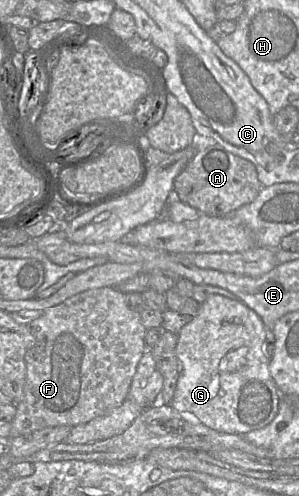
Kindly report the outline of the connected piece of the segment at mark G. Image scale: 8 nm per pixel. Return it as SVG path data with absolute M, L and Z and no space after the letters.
M219 294L210 295L203 303L200 304L197 315L190 322L186 323L178 334L178 342L175 353L180 362L180 376L170 405L183 416L189 416L191 418L196 417L204 425L218 432L244 436L252 430L267 426L276 417L280 402L280 392L269 371L270 360L264 354L264 343L268 334L269 328L264 325L258 314L239 299L229 299Z

